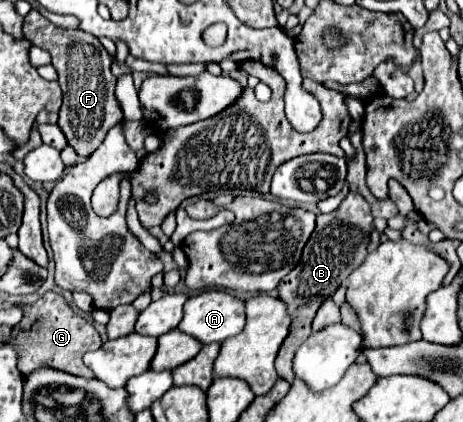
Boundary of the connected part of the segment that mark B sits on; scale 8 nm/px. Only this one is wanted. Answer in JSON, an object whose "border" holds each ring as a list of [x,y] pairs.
{"border":[[[349,193],[337,211],[317,217],[317,227],[303,249],[299,265],[279,283],[277,287],[279,299],[285,301],[293,321],[289,327],[289,335],[277,353],[275,369],[279,377],[287,379],[289,383],[295,379],[291,371],[291,359],[299,349],[299,345],[311,335],[311,321],[319,305],[323,305],[347,281],[355,265],[359,267],[365,261],[371,231],[373,231],[373,215],[369,203],[359,193]]]}

